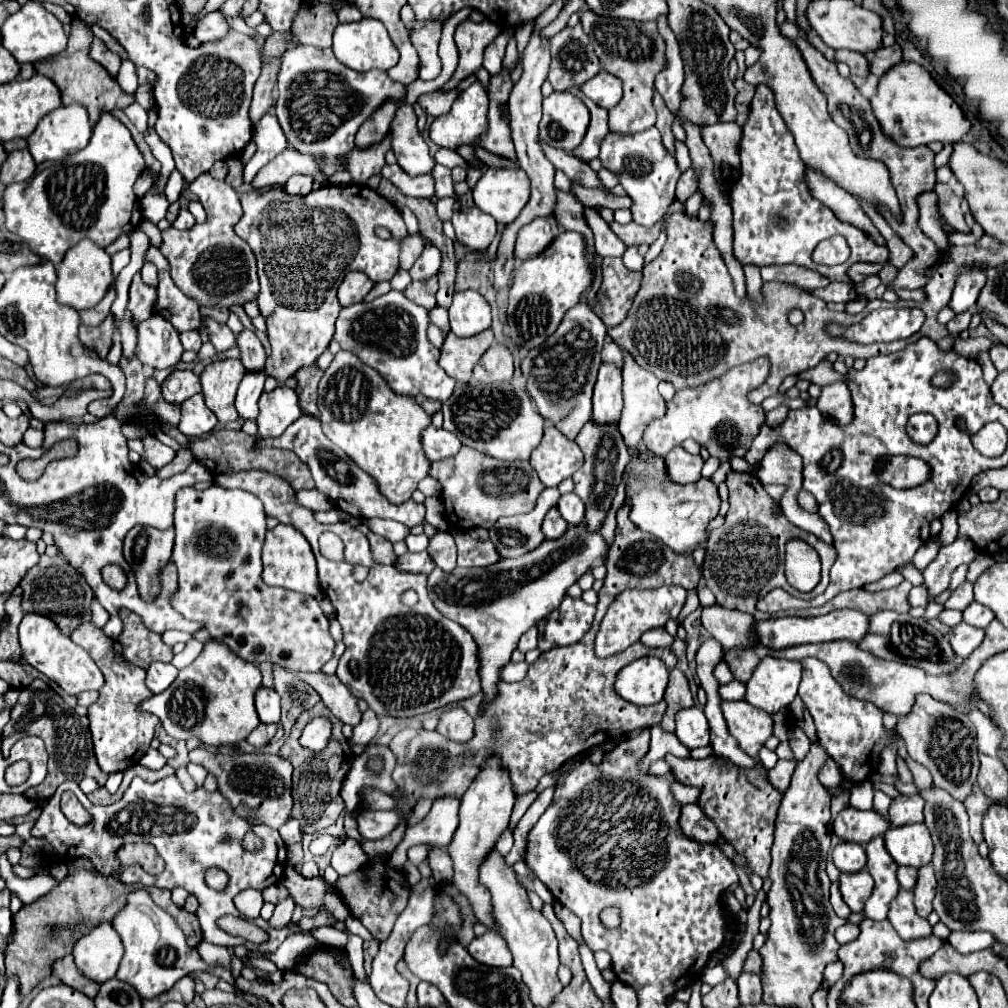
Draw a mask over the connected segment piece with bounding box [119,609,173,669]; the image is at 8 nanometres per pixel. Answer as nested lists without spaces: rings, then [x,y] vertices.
[[[127,609],[119,611],[119,615],[121,615],[123,625],[125,625],[123,635],[119,637],[119,643],[123,645],[123,655],[125,655],[127,661],[131,661],[131,663],[135,663],[135,665],[139,665],[139,667],[143,667],[143,669],[147,669],[153,661],[169,663],[169,661],[173,659],[173,649],[161,641],[161,635],[149,631],[149,629],[141,623],[141,617],[139,617],[139,615],[135,615],[135,613],[127,611]]]

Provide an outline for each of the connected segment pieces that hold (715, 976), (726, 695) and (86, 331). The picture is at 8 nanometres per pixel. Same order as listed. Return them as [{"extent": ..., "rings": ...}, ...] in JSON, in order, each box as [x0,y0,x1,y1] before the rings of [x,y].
[{"extent":[701,963,727,987],"rings":[[[720,963],[713,968],[706,967],[702,973],[701,981],[714,987],[715,985],[725,981],[727,977],[727,973]]]},{"extent":[719,679,745,701],"rings":[[[733,679],[731,683],[727,683],[727,685],[721,685],[721,687],[719,687],[719,695],[721,695],[721,699],[741,701],[741,699],[745,699],[745,685]]]},{"extent":[79,315,115,359],"rings":[[[109,315],[101,325],[97,327],[79,327],[79,339],[81,343],[89,349],[95,351],[101,359],[107,357],[109,349],[111,349],[111,339],[115,333],[115,319],[113,315]]]}]

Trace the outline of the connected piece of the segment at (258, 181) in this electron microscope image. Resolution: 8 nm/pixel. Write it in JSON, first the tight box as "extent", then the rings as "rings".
{"extent":[251,147,321,189],"rings":[[[287,147],[255,175],[251,185],[255,189],[263,189],[267,185],[283,185],[293,175],[313,175],[315,179],[321,177],[319,167],[311,155],[301,155],[299,151]]]}

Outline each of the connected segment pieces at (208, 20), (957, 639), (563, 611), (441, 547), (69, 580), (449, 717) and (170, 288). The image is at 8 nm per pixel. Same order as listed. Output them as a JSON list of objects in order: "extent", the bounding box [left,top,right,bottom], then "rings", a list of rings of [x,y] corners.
[{"extent":[195,11,229,43],"rings":[[[219,11],[209,13],[207,17],[203,17],[195,29],[195,37],[205,43],[205,41],[213,41],[213,39],[221,39],[229,33],[229,25],[225,21],[225,17]]]},{"extent":[949,623,985,657],"rings":[[[959,623],[949,631],[949,643],[959,657],[969,657],[971,651],[975,651],[985,637],[983,629],[975,629],[967,623]]]},{"extent":[539,597,596,651],"rings":[[[565,597],[561,605],[545,617],[539,633],[539,651],[547,651],[559,645],[577,643],[591,627],[596,606],[583,603],[581,599]]]},{"extent":[427,531,457,571],"rings":[[[437,531],[429,539],[427,553],[435,561],[435,565],[441,567],[443,571],[453,571],[457,567],[457,547],[455,547],[455,541],[453,541],[451,533]]]},{"extent":[21,563,93,635],"rings":[[[53,563],[53,567],[41,569],[39,565],[35,565],[23,577],[21,589],[23,589],[23,609],[27,613],[43,613],[45,617],[53,619],[59,625],[59,629],[63,629],[65,635],[71,635],[71,631],[75,631],[79,623],[91,619],[93,591],[73,567],[61,567]]]},{"extent":[437,707,473,743],"rings":[[[451,707],[449,711],[441,713],[437,731],[457,743],[465,743],[473,737],[473,717],[461,707]]]},{"extent":[145,245,201,333],"rings":[[[151,245],[145,253],[145,261],[151,261],[159,271],[157,303],[155,303],[153,313],[161,313],[163,317],[167,317],[179,333],[199,329],[199,325],[201,325],[199,305],[191,297],[183,295],[179,291],[179,287],[173,283],[173,279],[169,275],[169,263],[161,255],[161,251]]]}]

